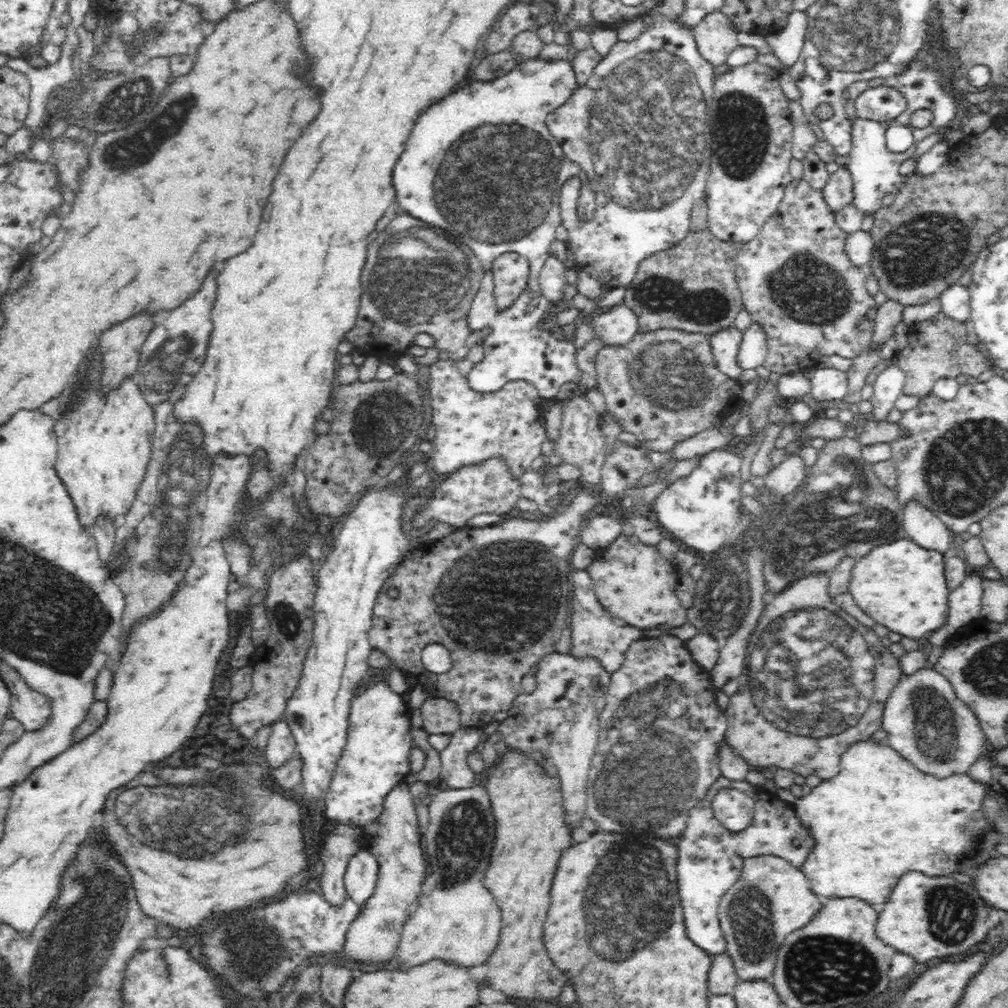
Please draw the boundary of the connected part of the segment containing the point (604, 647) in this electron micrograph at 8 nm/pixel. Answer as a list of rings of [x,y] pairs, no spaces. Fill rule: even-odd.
[[[570,567],[568,580],[571,588],[571,642],[568,653],[583,657],[592,655],[600,659],[600,663],[612,674],[625,659],[627,648],[638,639],[644,639],[641,628],[614,616],[599,603],[594,590],[594,581],[587,569]]]

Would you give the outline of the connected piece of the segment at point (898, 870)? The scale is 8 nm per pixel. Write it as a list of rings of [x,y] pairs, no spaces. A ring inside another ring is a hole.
[[[858,739],[843,752],[839,773],[834,778],[822,781],[810,794],[794,802],[796,816],[816,841],[802,871],[812,891],[823,899],[856,896],[872,904],[888,902],[896,882],[908,870],[918,870],[928,876],[962,872],[974,877],[982,864],[997,855],[996,846],[1005,841],[984,809],[984,802],[996,795],[1000,793],[992,785],[982,784],[968,773],[938,777],[918,769],[888,742]]]

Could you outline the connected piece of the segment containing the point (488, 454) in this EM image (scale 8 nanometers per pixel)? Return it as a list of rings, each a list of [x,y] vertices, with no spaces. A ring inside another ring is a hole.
[[[479,345],[473,347],[460,362],[439,358],[429,366],[428,396],[433,416],[431,441],[434,450],[427,458],[441,477],[453,474],[460,468],[478,466],[490,458],[499,458],[511,478],[519,480],[542,452],[541,445],[546,440],[541,411],[544,400],[532,384],[526,380],[510,380],[502,388],[489,393],[479,393],[467,384],[468,370],[484,360],[485,351]]]

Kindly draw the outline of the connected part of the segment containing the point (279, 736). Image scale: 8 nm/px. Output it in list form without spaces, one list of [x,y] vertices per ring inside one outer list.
[[[274,721],[271,728],[264,753],[270,768],[275,769],[297,753],[298,743],[286,721]]]

